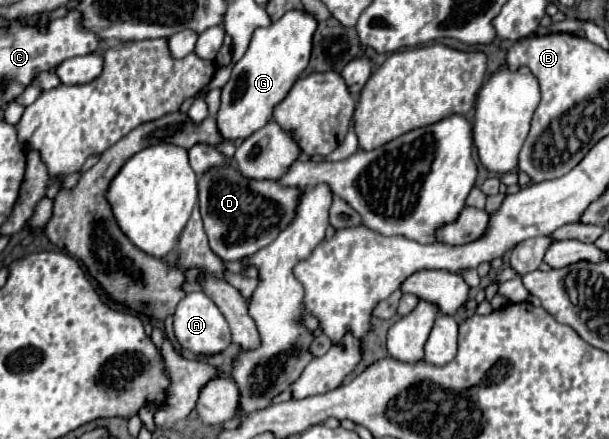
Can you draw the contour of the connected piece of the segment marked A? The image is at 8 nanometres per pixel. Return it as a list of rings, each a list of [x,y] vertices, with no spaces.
[[[190,292],[180,300],[174,314],[174,336],[182,348],[194,354],[216,354],[226,350],[232,342],[228,322],[224,320],[220,308],[216,308],[216,302],[204,292]]]

